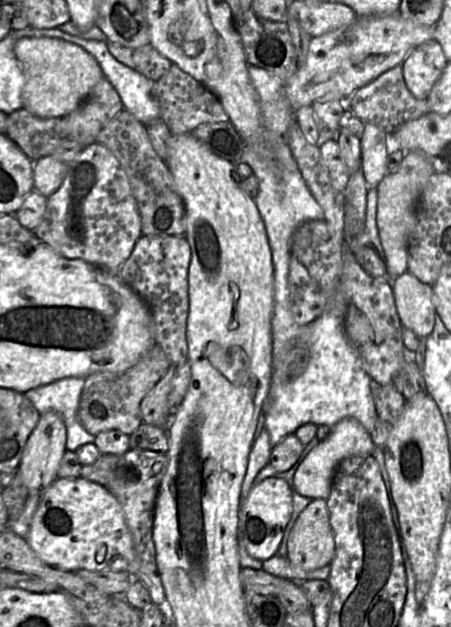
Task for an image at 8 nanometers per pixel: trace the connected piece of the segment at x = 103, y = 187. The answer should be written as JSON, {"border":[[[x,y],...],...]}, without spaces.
{"border":[[[91,144],[67,164],[66,176],[51,196],[40,224],[34,229],[37,238],[67,258],[83,260],[109,273],[118,272],[142,236],[141,218],[129,180],[115,155],[102,144]]]}

